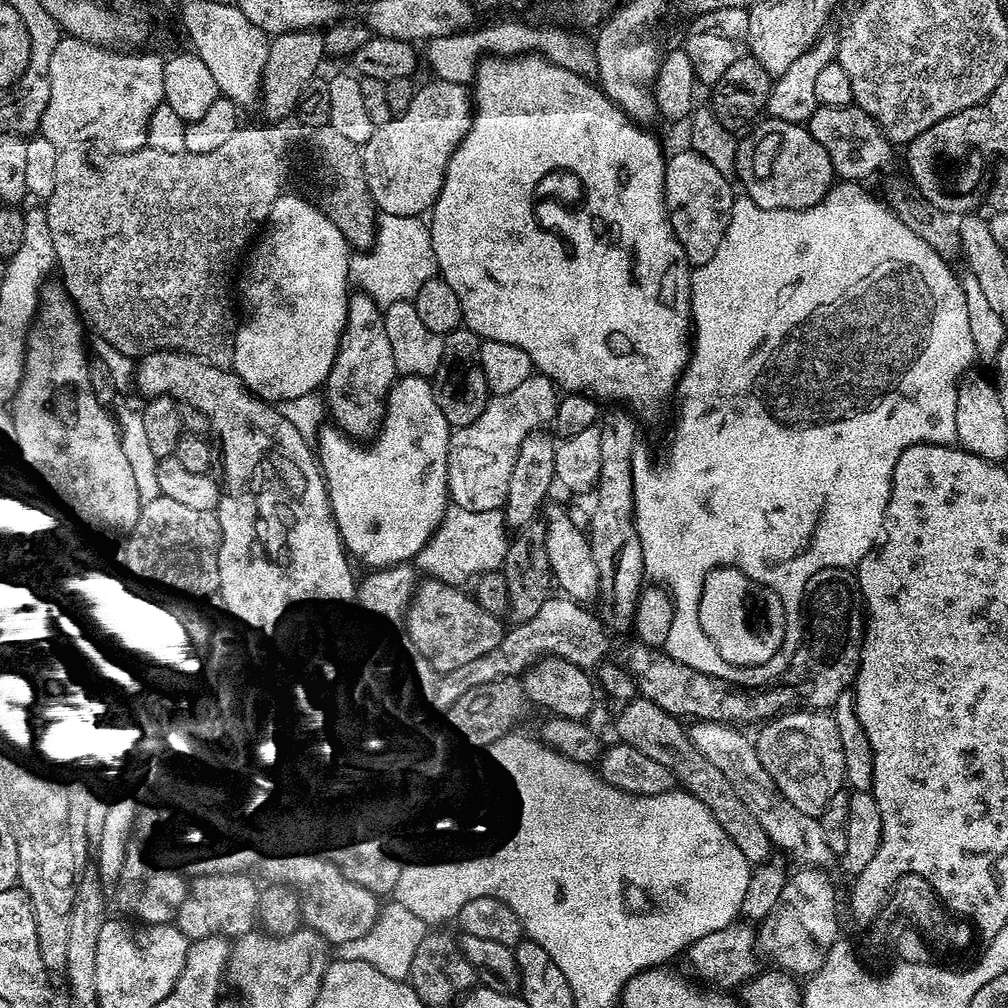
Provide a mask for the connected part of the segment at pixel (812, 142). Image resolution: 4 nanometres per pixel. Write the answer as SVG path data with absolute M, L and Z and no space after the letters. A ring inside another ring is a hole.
M764 118L744 135L739 137L736 146L735 175L740 176L743 195L753 200L757 208L813 208L815 204L822 203L824 196L834 187L830 154L822 150L818 138L814 138L804 124Z

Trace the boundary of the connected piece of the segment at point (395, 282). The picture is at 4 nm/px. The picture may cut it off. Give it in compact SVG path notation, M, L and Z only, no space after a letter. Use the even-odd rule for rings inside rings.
M402 214L381 215L376 222L376 237L371 248L353 255L348 261L351 283L379 306L387 306L403 300L415 301L418 290L422 290L422 286L426 286L426 282L433 279L437 272L431 227L421 217Z

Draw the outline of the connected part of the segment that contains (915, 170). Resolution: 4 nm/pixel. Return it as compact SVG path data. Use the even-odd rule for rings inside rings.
M975 104L958 114L942 118L942 122L938 122L918 138L909 140L906 145L906 151L908 151L908 172L912 175L911 183L924 196L926 202L932 202L934 206L942 211L968 214L975 209L972 207L979 200L982 200L981 193L979 196L979 191L976 188L972 188L968 192L964 192L964 190L958 192L956 190L956 196L942 194L940 188L938 188L938 158L940 158L942 150L952 142L952 146L958 146L958 152L962 152L966 148L966 144L962 144L962 142L972 140L972 128L980 128L980 126L972 126L972 124L980 124L980 122L974 122L974 120L980 120L980 116L988 116L988 106Z

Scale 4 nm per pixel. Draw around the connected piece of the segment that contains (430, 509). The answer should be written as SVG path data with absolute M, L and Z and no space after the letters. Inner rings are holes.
M401 375L396 383L392 385L392 391L388 394L384 419L374 437L369 448L360 448L357 441L343 435L339 428L335 426L321 427L314 440L314 452L318 457L321 472L324 474L324 483L328 485L328 507L332 510L332 517L336 519L336 529L340 532L340 541L344 543L345 549L353 557L355 555L367 567L372 570L387 570L395 565L411 561L418 554L431 537L444 518L444 512L450 505L448 494L448 438L450 427L448 420L444 417L445 409L436 400L436 395L432 389L432 380L422 376Z

